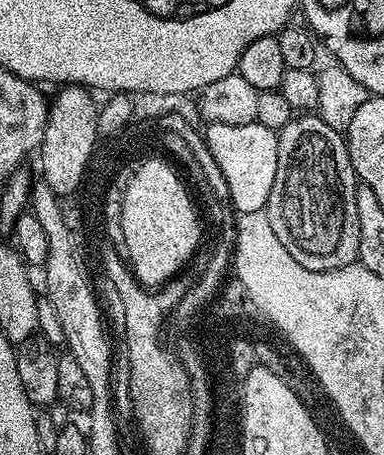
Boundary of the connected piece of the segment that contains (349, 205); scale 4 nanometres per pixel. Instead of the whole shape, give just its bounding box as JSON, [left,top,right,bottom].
[265,114,359,272]

